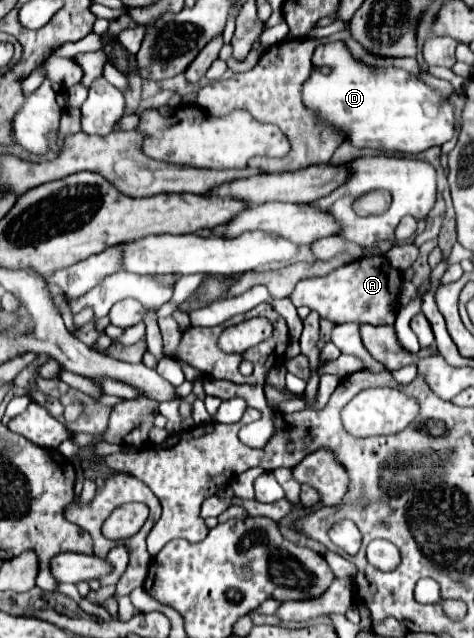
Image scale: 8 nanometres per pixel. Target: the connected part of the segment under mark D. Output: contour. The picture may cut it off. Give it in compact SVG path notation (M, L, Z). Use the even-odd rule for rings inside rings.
M343 42L333 44L319 44L317 56L313 58L313 72L303 88L303 102L319 114L319 118L327 118L333 126L347 130L351 142L357 148L373 148L373 150L391 150L391 152L405 152L405 154L419 154L433 146L441 146L455 136L455 106L449 102L449 96L441 90L435 90L407 74L399 68L385 68L385 70L371 70L351 58ZM319 68L331 68L329 74L323 74Z

